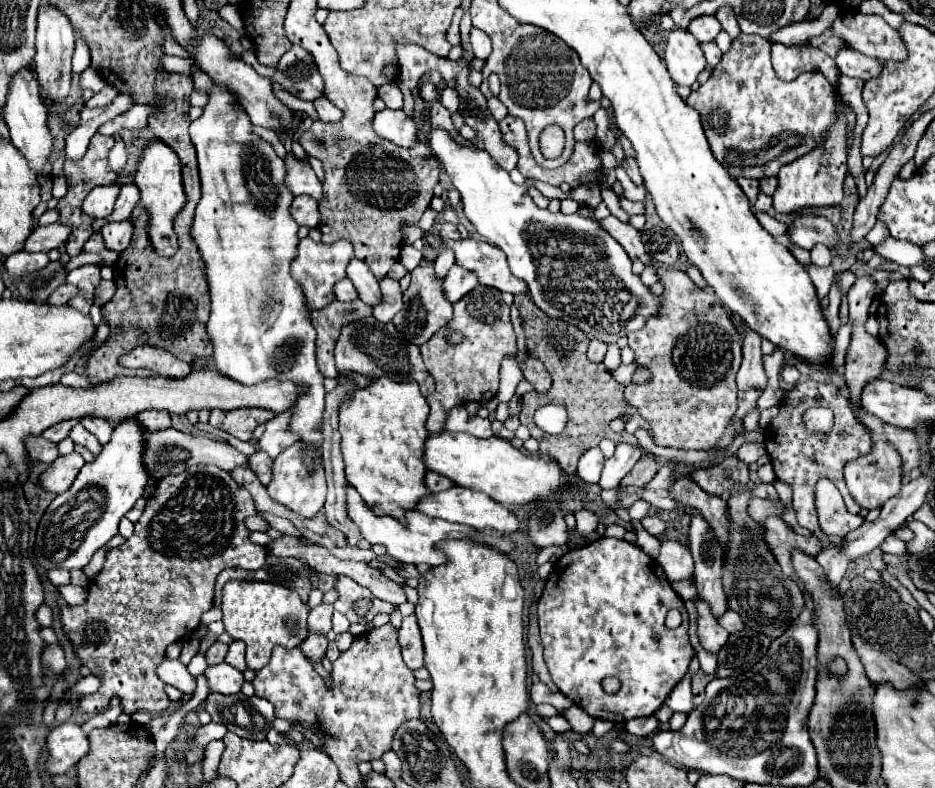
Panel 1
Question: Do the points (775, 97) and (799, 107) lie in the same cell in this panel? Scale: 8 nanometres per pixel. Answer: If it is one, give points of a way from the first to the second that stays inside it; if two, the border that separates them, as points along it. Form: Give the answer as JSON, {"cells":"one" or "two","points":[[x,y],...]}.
{"cells":"one","points":[[788,109]]}

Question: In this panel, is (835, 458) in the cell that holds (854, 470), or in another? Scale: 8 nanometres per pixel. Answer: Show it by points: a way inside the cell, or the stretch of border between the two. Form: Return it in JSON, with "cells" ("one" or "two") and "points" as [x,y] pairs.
{"cells":"two","points":[[861,508],[848,491],[843,476],[843,466],[848,461],[853,461],[862,455],[867,455],[871,451],[873,442]]}

